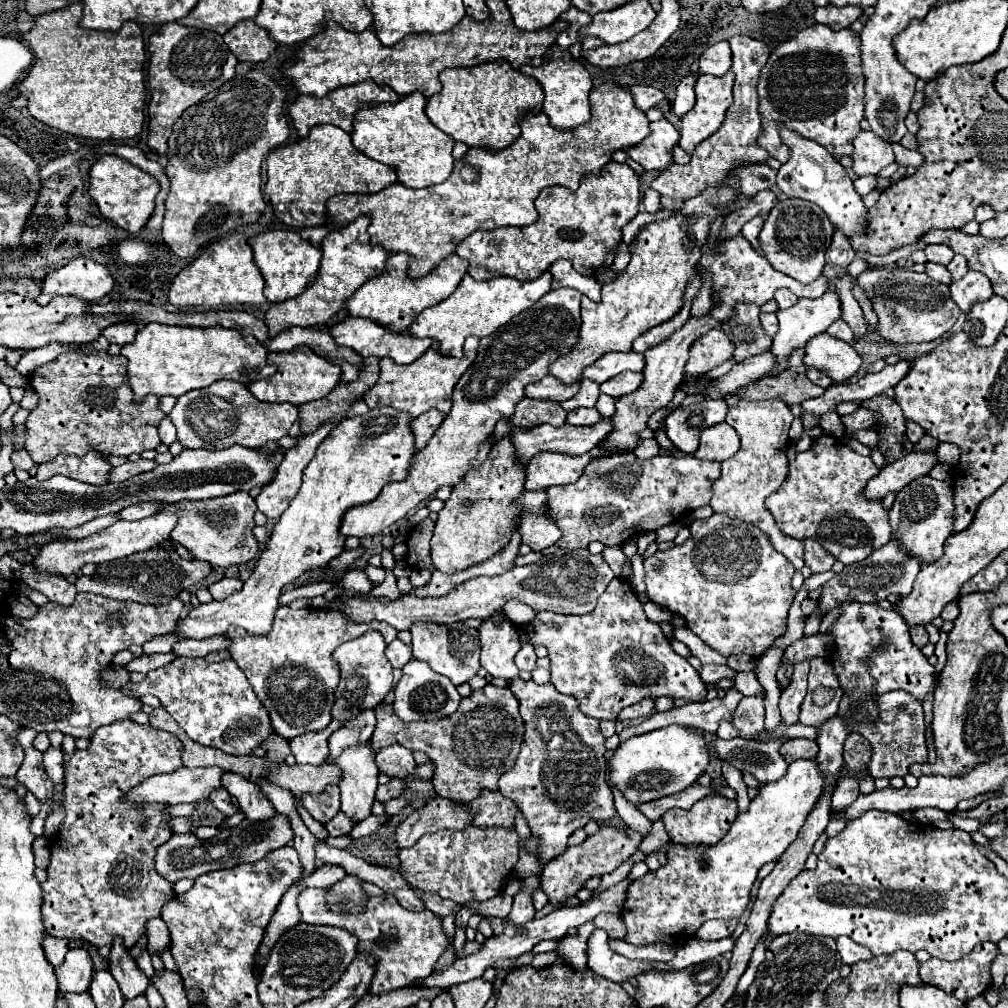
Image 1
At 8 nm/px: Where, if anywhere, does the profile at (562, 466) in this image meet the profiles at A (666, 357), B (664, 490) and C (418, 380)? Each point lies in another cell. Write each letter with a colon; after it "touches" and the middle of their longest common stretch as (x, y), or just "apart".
A: touches (608, 448)
B: touches (583, 470)
C: apart

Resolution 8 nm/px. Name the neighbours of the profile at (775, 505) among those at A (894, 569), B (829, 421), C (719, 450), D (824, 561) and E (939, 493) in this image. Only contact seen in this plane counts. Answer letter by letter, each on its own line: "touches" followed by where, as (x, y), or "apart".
A: touches (868, 555)
B: touches (832, 435)
C: apart
D: touches (822, 546)
E: touches (889, 525)

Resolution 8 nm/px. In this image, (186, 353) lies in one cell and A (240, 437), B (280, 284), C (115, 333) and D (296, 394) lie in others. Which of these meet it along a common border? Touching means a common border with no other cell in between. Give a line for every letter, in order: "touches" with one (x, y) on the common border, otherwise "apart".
A: touches (212, 383)
B: apart
C: touches (133, 338)
D: touches (270, 375)

